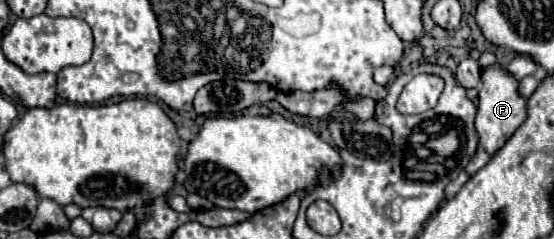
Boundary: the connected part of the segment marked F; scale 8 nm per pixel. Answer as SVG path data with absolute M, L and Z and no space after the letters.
M498 63L482 69L480 93L478 93L480 103L478 103L478 115L476 115L476 131L478 131L478 137L480 137L480 145L490 155L494 155L526 119L526 99L520 95L518 85L520 85L518 79L514 79L514 75L510 75Z

